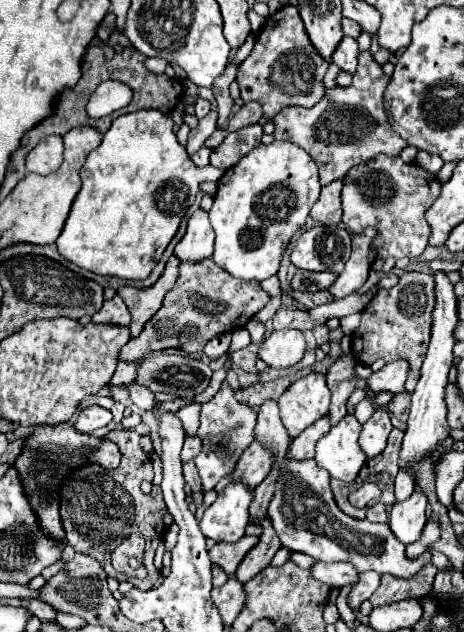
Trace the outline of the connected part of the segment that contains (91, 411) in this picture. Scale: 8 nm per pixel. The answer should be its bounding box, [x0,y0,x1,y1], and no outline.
[75,406,111,434]

